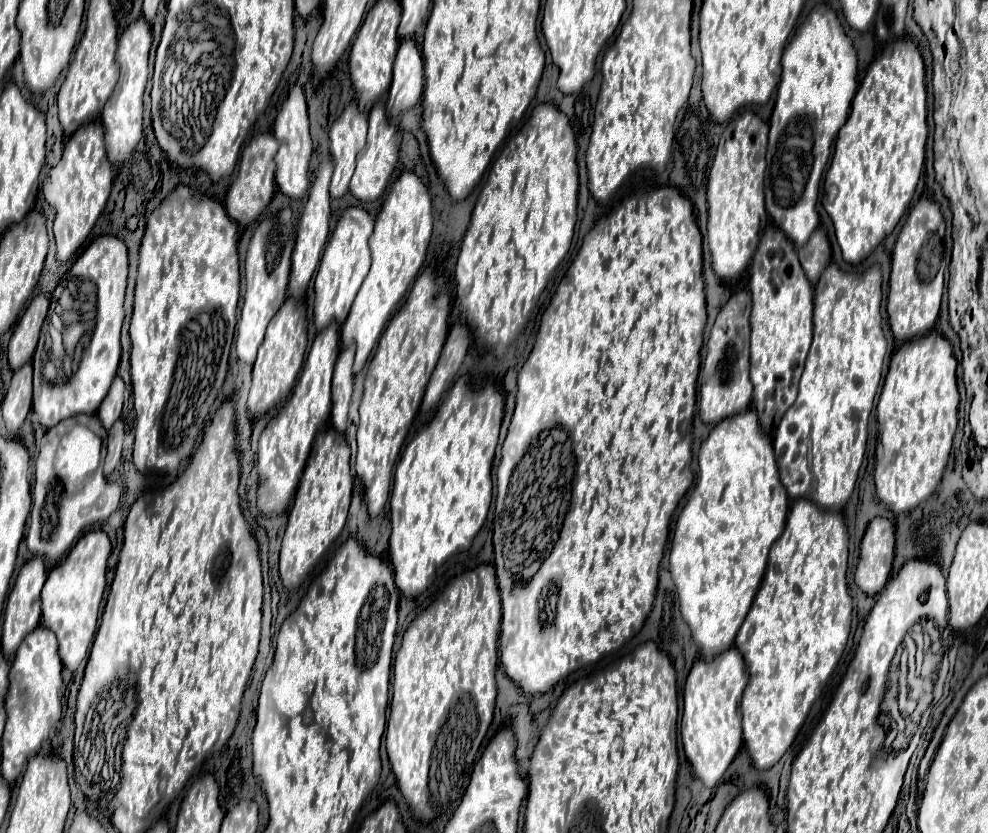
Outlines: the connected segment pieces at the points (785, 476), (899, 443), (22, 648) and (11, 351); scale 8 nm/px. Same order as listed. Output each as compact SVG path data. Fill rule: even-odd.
M875 263L871 265L865 273L861 275L853 275L853 273L841 273L837 269L837 265L829 265L829 269L825 271L829 277L821 277L815 285L815 297L813 297L813 343L807 355L807 365L805 371L801 375L799 381L799 395L795 399L795 403L787 409L787 413L783 415L777 431L775 431L775 439L773 439L773 449L775 449L775 459L779 465L779 473L781 473L781 483L785 485L787 493L791 499L811 499L811 503L815 503L817 507L823 509L831 509L831 511L841 511L847 503L847 499L851 497L853 489L855 489L855 481L857 481L857 473L865 455L865 443L867 443L867 419L873 407L873 399L877 393L877 385L881 381L881 365L883 365L883 357L885 357L885 337L883 337L883 329L881 329L881 267Z
M937 331L901 345L891 357L876 408L879 442L874 482L877 500L893 513L915 509L941 481L957 429L959 393L955 367L951 343Z
M43 625L35 627L19 645L9 673L9 693L5 701L7 725L1 743L1 773L7 783L15 783L25 769L25 763L37 753L41 743L61 719L61 669L55 635Z
M37 295L29 303L23 317L19 319L19 323L13 331L13 337L9 341L9 349L7 349L11 369L19 369L23 363L31 361L33 351L37 347L41 325L43 325L45 315L47 315L47 309L49 309L49 297Z

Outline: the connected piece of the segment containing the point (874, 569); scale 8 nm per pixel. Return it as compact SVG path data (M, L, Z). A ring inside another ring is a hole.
M875 517L863 535L859 565L855 571L857 587L867 595L877 595L891 573L895 527L889 519Z

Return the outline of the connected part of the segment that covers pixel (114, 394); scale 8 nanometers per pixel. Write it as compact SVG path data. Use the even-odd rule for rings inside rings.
M115 377L107 397L103 399L103 403L97 411L97 417L101 419L105 429L109 429L121 417L121 407L123 407L123 381L121 381L121 377Z

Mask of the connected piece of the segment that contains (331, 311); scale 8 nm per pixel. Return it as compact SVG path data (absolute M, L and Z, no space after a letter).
M349 207L337 221L315 277L315 327L319 331L331 321L337 321L341 325L347 319L351 303L371 265L369 237L373 233L373 223L373 215L361 207Z

